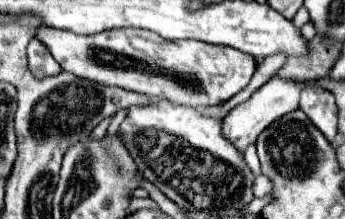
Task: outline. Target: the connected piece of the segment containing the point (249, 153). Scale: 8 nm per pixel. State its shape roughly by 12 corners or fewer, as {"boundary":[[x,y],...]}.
{"boundary":[[250,145],[244,151],[248,167],[254,175],[262,173],[256,145]]}

